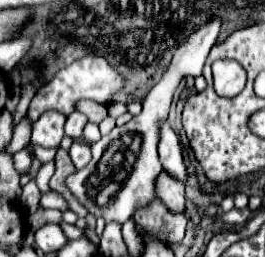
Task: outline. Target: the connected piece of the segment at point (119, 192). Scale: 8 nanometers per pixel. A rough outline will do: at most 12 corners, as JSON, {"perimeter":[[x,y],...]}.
{"perimeter":[[223,19],[175,51],[143,111],[93,143],[67,179],[95,217],[125,223],[155,197],[159,123],[201,75]]}

